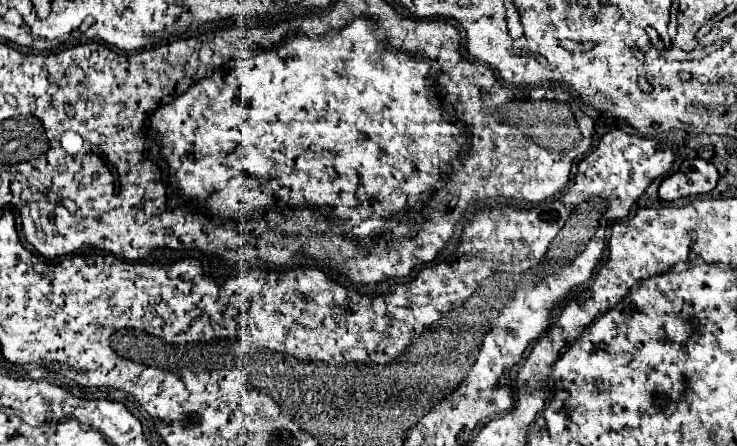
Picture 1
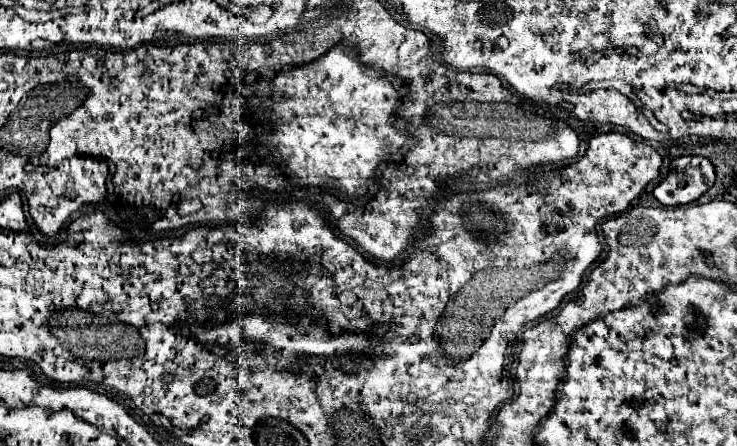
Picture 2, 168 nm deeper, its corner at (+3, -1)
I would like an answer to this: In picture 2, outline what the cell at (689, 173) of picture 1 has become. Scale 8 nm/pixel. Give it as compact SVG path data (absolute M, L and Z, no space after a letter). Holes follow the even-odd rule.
M680 156L672 162L670 174L654 188L664 206L682 206L698 200L714 184L714 166L702 156Z

